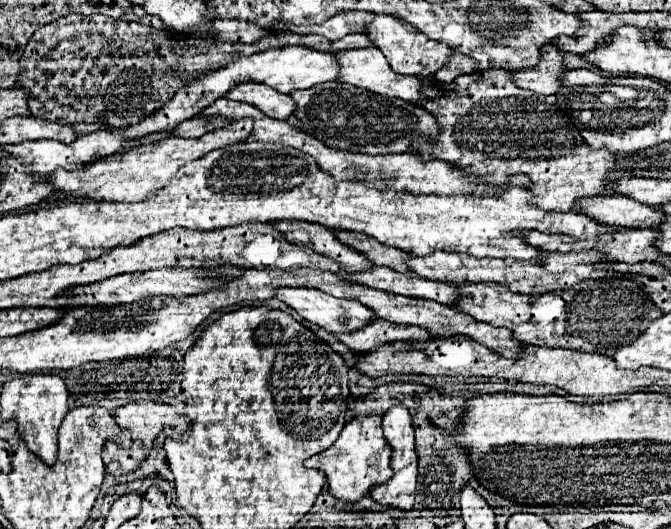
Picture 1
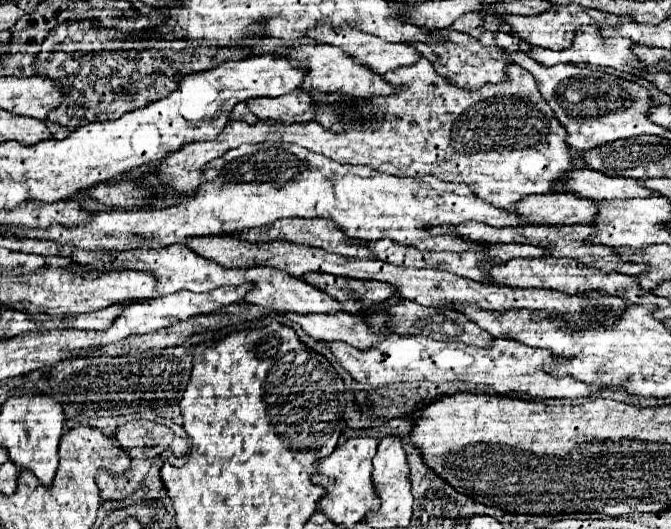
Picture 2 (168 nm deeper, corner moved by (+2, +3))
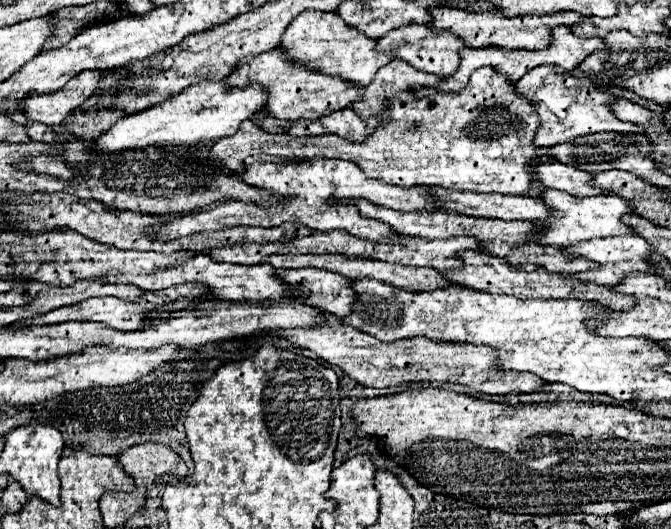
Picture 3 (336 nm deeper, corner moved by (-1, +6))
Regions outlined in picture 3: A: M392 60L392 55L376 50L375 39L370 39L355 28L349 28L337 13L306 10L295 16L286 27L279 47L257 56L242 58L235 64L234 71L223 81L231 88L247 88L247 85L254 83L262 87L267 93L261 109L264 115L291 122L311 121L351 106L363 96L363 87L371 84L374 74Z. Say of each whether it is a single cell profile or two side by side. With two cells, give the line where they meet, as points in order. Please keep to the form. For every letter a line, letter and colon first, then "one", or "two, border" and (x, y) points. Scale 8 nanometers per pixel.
A: two, border (279, 46), (286, 58), (300, 63), (305, 68), (336, 75), (363, 86)

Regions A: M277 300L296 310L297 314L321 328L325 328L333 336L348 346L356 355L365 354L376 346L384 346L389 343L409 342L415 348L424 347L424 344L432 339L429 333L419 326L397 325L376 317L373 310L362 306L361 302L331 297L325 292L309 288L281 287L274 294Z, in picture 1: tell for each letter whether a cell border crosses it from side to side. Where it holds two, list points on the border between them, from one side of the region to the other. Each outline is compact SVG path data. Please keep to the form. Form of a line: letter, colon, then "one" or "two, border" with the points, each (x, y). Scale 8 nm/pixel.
A: two, border (376, 317), (362, 328), (351, 332), (333, 333)

